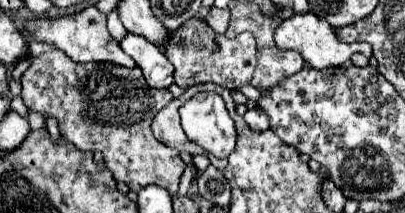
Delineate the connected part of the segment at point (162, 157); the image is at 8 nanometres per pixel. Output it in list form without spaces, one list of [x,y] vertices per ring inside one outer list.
[[[29,40],[29,52],[33,64],[21,76],[21,98],[29,110],[55,116],[59,120],[61,136],[83,152],[101,152],[107,170],[117,182],[127,184],[129,190],[139,192],[149,184],[157,184],[169,190],[171,196],[177,194],[185,162],[179,158],[179,152],[161,144],[151,134],[155,114],[173,100],[169,90],[151,88],[143,80],[139,68],[73,62],[53,44],[39,40]]]

